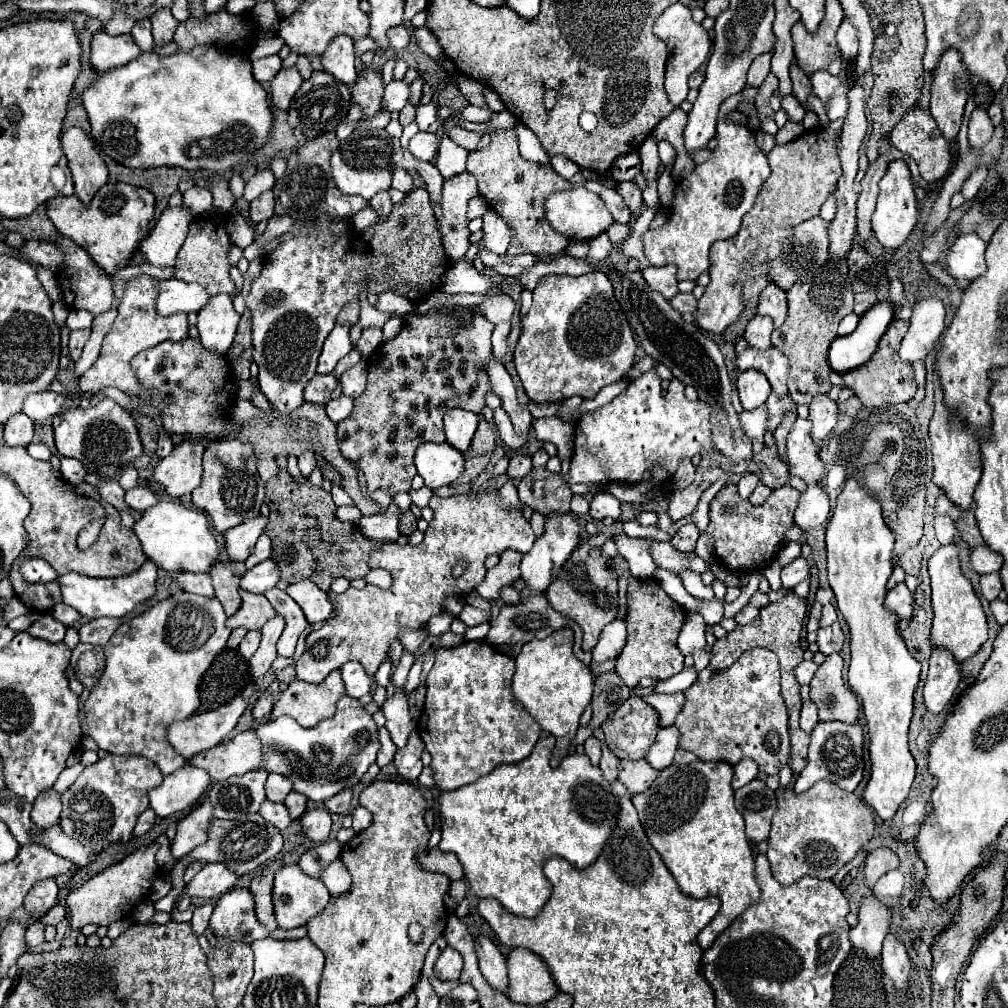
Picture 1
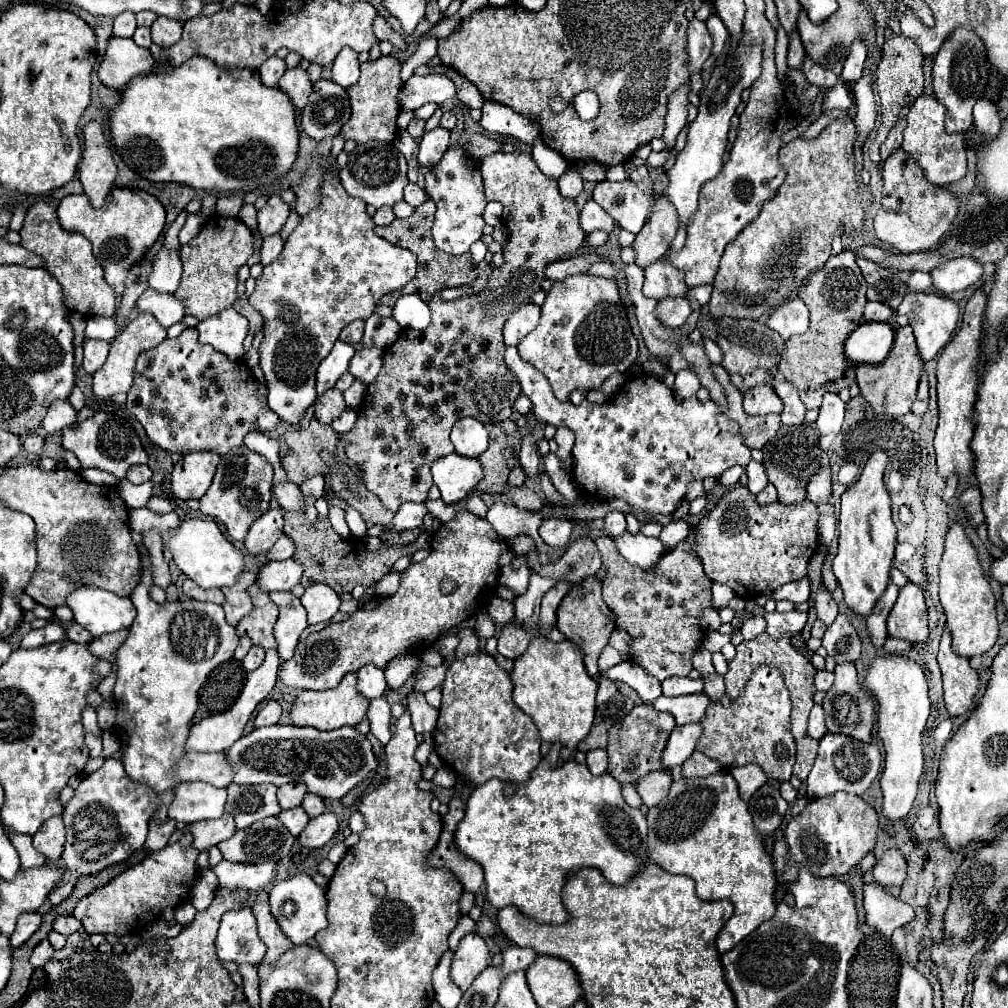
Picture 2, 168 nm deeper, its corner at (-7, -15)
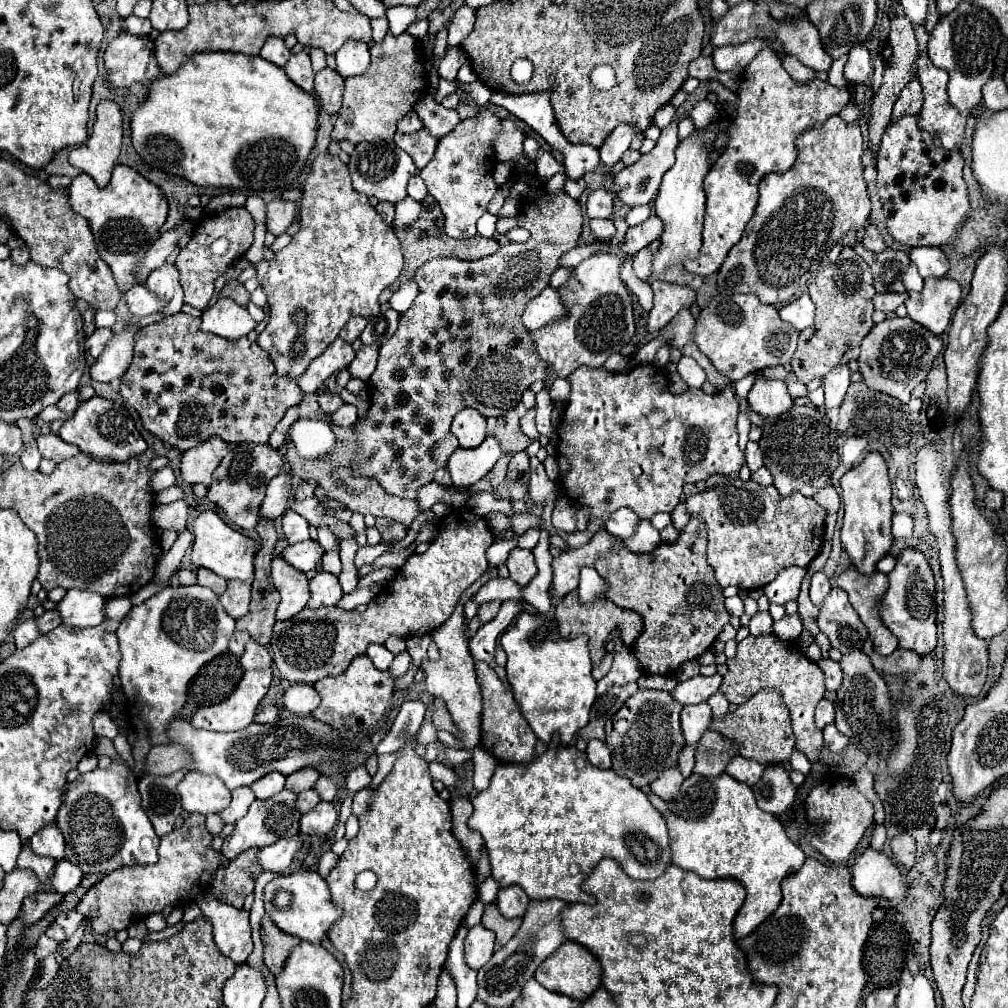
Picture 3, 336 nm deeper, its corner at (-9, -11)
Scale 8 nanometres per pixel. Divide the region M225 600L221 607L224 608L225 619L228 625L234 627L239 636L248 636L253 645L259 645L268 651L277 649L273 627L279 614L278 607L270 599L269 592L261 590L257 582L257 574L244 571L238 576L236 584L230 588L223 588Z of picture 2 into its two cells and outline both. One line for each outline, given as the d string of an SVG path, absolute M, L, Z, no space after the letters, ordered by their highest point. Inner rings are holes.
M244 571L238 576L233 587L222 589L225 600L221 607L224 608L226 622L231 627L235 628L239 621L252 611L253 603L249 587L255 582L257 582L257 574Z
M258 582L249 587L249 594L253 608L236 625L237 635L248 636L253 645L259 645L265 651L277 649L273 627L279 614L278 607L270 599L269 592L261 590Z

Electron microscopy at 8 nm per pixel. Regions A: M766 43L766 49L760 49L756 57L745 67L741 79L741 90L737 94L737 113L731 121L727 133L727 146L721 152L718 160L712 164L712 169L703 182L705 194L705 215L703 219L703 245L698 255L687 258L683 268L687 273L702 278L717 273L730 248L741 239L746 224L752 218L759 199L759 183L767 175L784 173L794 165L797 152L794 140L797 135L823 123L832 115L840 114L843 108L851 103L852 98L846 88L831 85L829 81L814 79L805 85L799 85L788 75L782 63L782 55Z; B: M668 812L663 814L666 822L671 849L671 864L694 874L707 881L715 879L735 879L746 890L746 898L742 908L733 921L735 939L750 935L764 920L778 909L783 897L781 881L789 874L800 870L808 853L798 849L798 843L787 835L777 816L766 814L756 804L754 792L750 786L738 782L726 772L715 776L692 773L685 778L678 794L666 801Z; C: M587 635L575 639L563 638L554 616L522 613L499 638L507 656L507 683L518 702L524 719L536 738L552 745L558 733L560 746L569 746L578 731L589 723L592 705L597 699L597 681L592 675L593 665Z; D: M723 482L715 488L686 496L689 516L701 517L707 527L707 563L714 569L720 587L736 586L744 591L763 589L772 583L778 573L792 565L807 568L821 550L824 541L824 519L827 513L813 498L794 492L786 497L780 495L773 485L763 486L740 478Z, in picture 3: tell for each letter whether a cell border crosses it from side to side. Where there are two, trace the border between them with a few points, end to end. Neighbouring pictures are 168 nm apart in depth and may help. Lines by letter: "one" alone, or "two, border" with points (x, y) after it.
A: one
B: one
C: one
D: one

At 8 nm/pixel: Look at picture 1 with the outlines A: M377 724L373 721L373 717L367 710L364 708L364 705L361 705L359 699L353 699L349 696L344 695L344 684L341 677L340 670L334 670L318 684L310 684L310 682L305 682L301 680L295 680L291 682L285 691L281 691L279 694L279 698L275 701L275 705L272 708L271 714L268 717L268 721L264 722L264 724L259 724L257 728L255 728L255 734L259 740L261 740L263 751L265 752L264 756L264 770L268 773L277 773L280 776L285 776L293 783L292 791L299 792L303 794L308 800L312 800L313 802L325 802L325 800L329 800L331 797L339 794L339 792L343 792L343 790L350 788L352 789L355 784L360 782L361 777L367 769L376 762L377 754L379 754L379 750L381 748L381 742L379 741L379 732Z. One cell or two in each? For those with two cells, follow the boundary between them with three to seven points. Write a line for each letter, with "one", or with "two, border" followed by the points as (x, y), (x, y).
A: two, border (344, 695), (336, 702), (335, 711), (313, 727), (303, 727), (288, 715), (268, 721)

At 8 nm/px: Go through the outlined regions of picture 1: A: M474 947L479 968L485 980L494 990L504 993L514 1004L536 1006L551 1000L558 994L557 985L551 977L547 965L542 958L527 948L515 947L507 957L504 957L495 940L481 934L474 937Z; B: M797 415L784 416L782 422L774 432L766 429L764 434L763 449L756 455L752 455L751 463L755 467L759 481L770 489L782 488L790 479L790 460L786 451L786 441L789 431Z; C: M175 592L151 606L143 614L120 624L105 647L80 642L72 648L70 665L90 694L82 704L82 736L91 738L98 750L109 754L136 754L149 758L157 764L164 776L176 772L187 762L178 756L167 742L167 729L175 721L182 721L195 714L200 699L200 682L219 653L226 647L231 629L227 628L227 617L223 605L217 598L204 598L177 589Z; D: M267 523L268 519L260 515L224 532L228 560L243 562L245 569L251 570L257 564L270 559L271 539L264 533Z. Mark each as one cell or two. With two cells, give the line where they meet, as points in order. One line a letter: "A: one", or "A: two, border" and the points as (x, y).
A: two, border (506, 957), (507, 986), (504, 992)
B: two, border (772, 432), (777, 454), (788, 466)
C: two, border (104, 647), (104, 668), (97, 681), (89, 690)
D: two, border (263, 532), (254, 543), (251, 553), (244, 562)

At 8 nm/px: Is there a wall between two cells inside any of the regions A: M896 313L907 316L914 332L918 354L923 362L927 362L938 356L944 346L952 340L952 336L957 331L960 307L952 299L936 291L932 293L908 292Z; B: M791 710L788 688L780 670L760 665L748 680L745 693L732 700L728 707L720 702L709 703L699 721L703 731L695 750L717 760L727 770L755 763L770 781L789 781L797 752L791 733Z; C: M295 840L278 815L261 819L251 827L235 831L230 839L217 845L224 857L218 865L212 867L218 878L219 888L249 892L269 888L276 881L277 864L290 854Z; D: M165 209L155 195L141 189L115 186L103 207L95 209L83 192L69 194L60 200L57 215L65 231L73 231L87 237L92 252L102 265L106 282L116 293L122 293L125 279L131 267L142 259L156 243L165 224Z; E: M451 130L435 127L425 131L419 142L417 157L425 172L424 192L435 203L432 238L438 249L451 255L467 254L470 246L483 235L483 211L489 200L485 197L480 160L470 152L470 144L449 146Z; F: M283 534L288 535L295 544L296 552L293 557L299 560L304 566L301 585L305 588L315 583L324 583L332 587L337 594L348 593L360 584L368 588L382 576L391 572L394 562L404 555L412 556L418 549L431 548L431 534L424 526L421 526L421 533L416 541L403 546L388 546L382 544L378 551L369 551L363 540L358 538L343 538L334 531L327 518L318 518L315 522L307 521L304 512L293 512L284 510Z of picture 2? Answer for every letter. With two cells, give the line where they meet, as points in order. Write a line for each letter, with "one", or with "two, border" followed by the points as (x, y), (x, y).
A: one
B: one
C: two, border (223, 858), (235, 862), (275, 861), (277, 863)
D: one
E: two, border (449, 146), (443, 152), (438, 162), (425, 169)
F: one

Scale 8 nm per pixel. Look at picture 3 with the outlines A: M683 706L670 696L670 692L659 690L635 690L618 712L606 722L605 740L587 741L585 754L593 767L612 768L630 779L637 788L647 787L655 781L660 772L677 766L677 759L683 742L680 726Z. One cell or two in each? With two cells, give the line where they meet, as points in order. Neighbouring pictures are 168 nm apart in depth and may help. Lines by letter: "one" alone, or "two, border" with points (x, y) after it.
A: two, border (605, 740), (605, 745), (610, 751), (611, 767)

